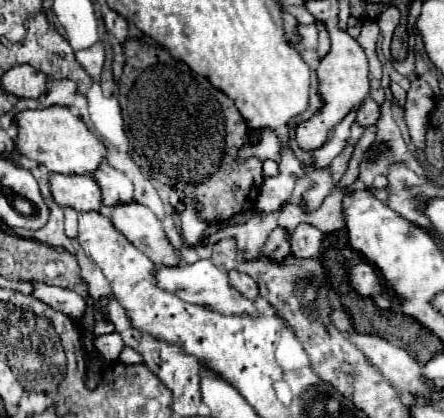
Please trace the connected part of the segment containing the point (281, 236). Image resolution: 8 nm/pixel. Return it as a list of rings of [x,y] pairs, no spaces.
[[[276,227],[276,229],[270,233],[270,237],[266,239],[264,247],[262,247],[262,257],[280,263],[280,261],[284,261],[284,259],[288,257],[288,253],[290,253],[288,235],[286,235],[286,231],[284,231],[282,227]]]

